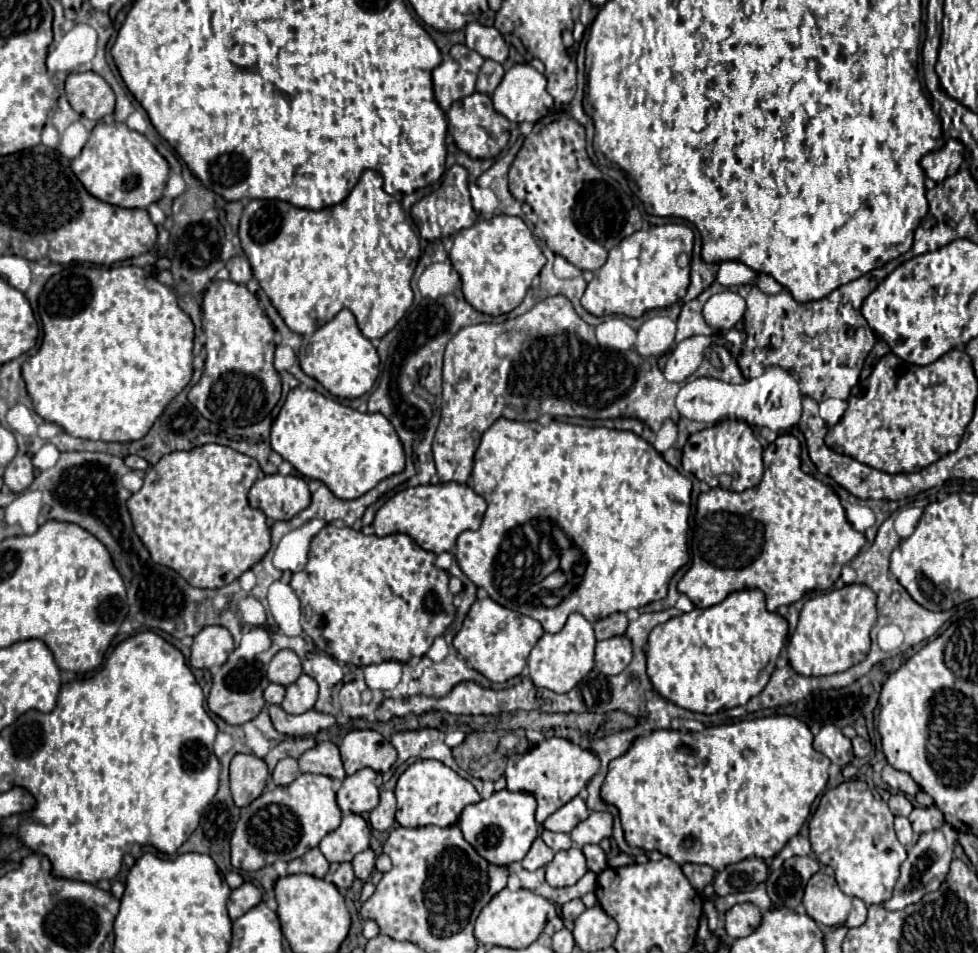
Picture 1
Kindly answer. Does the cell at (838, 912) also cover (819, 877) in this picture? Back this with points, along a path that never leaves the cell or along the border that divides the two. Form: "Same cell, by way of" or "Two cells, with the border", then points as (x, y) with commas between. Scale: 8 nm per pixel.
Same cell, by way of (829, 893)

